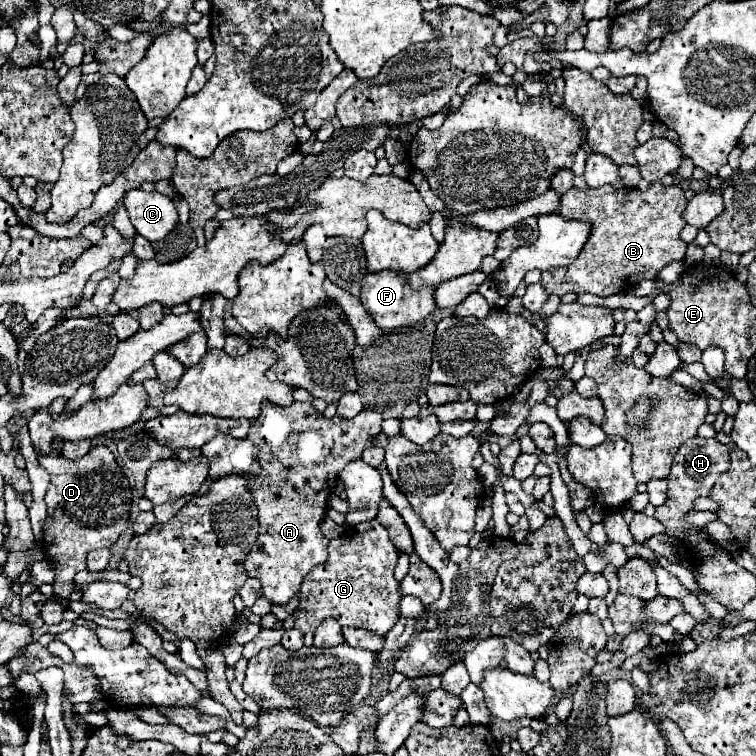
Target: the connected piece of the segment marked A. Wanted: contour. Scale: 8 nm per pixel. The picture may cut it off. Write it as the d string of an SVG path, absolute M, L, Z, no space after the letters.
M292 402L290 406L280 404L264 404L260 416L254 420L248 436L244 439L232 438L230 435L219 434L208 444L202 446L202 456L210 462L208 476L212 480L224 474L244 476L248 480L250 492L258 506L258 522L260 534L244 560L244 568L248 576L258 578L262 584L262 594L272 604L288 604L288 600L300 590L304 576L316 564L326 562L328 538L320 532L320 524L328 512L328 498L334 494L336 482L344 466L362 456L366 448L374 446L374 438L382 432L382 414L370 408L364 408L352 420L342 420L342 416L326 418L318 414L312 404Z

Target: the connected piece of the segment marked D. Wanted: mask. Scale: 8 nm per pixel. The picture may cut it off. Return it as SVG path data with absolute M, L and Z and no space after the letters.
M98 444L94 448L90 448L90 452L78 460L68 460L64 454L58 454L54 448L50 450L50 454L38 454L40 464L44 464L44 468L50 474L50 488L48 488L48 496L46 496L46 504L48 504L48 522L46 528L44 526L44 554L50 562L50 566L56 572L54 578L54 596L56 598L68 598L72 592L82 590L76 582L74 576L76 572L86 568L86 556L90 550L94 548L108 548L112 546L118 536L128 528L130 524L130 504L132 504L132 490L128 484L126 474L120 470L120 466L116 464L114 454L110 452L110 448Z

